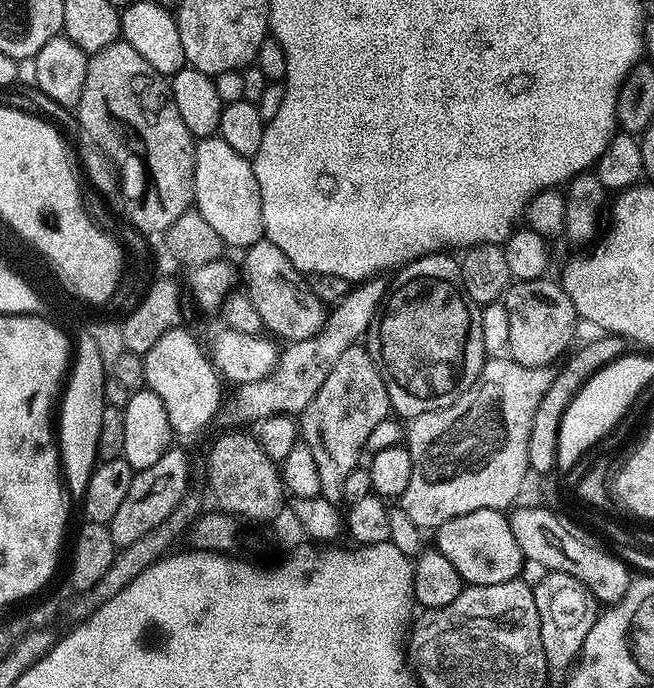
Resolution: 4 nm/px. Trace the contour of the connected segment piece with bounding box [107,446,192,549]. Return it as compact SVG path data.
M169 447L168 451L162 454L162 458L154 462L154 466L146 466L146 470L133 475L130 491L122 501L122 507L107 524L117 549L138 542L138 538L162 526L162 522L166 522L166 518L170 518L170 514L174 514L176 508L185 503L184 495L187 494L188 483L192 480L192 464L188 461L187 454L176 447Z

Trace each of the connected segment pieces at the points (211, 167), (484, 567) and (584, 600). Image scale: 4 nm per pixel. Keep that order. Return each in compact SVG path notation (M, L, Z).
M219 135L205 136L196 146L196 169L194 170L194 208L214 226L229 249L246 250L254 242L265 239L262 218L262 198L258 190L252 160L238 154L221 140Z
M501 509L474 510L470 514L462 514L458 518L450 518L441 528L435 529L435 547L454 565L454 570L464 579L465 585L481 584L494 586L498 582L510 582L521 575L520 567L526 561L522 550L518 550L518 542L514 542L514 530L510 530L510 519Z
M549 571L543 576L545 577L541 582L536 582L533 587L539 626L542 630L543 653L546 654L550 670L556 668L568 670L575 665L586 637L600 613L600 608L593 595L576 578L561 572Z

